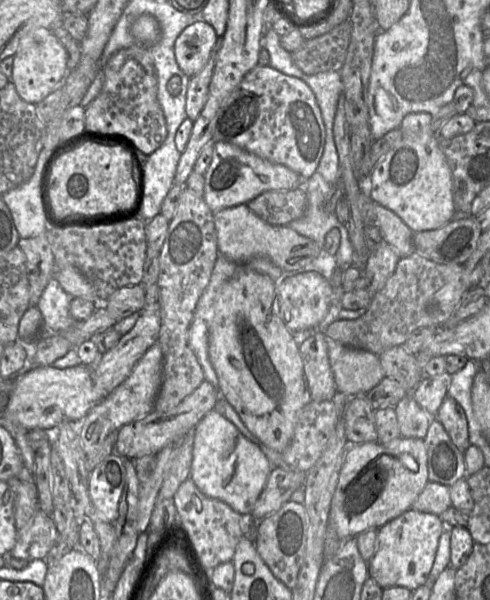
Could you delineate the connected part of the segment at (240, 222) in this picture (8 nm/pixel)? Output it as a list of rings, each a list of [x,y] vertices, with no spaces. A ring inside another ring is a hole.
[[[247,204],[222,209],[214,213],[219,253],[237,263],[246,263],[253,258],[265,258],[282,271],[292,271],[310,264],[321,252],[317,242],[288,226],[266,223]]]

